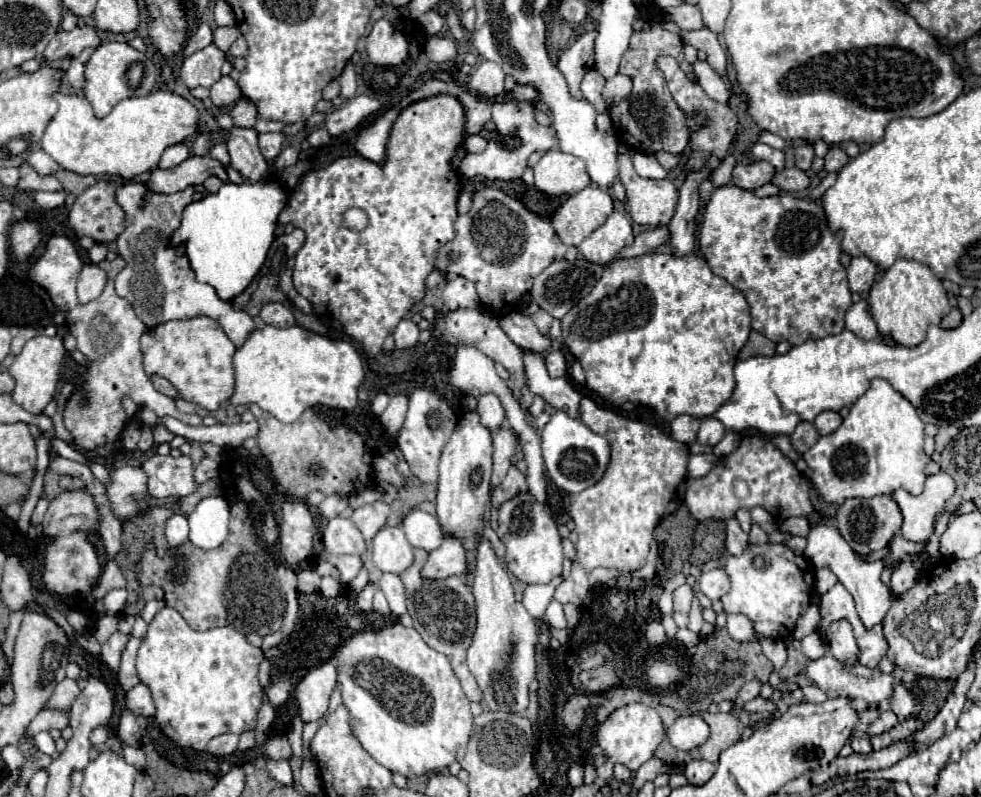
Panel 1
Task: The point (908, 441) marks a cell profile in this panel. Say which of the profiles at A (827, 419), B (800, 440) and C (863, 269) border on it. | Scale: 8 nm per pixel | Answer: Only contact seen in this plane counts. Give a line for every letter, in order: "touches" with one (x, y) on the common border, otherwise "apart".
A: touches (834, 430)
B: touches (811, 445)
C: apart

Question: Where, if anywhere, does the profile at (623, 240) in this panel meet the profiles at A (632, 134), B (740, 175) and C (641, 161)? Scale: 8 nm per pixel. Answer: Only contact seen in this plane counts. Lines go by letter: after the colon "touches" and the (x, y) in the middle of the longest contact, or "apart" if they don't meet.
A: apart
B: apart
C: apart

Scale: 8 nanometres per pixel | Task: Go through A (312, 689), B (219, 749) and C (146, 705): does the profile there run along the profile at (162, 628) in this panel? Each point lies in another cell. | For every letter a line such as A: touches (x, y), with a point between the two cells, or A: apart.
A: touches (293, 692)
B: touches (220, 735)
C: touches (150, 695)

